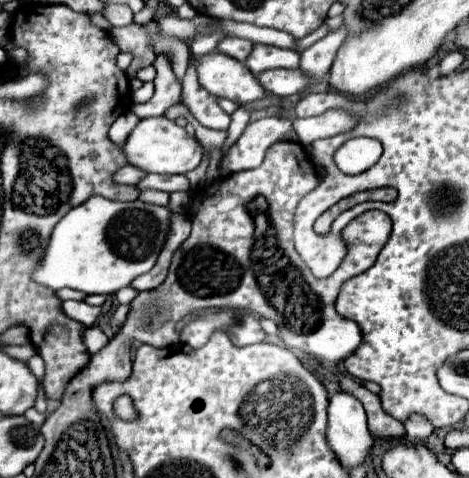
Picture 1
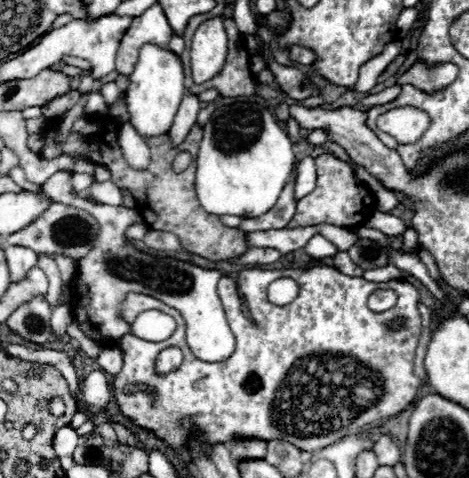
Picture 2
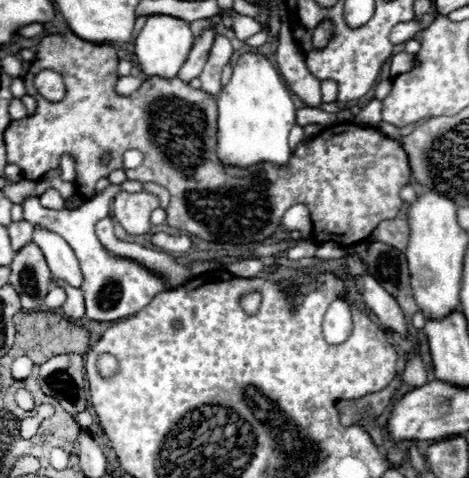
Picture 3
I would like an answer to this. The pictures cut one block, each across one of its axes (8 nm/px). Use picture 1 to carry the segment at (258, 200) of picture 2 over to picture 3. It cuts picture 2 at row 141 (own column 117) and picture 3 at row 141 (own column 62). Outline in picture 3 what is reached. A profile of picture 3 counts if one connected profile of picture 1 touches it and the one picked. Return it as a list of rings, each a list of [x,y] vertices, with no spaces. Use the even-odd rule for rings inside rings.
[[[246,52],[238,58],[230,82],[216,96],[218,104],[218,158],[226,166],[250,168],[270,162],[286,166],[290,160],[288,134],[296,124],[292,92],[278,70],[262,56]]]

